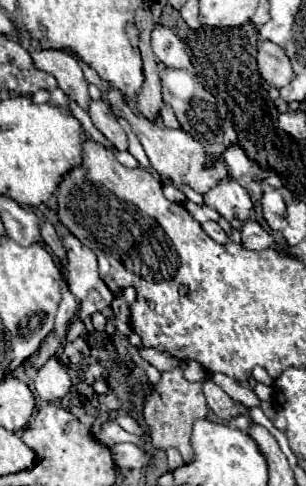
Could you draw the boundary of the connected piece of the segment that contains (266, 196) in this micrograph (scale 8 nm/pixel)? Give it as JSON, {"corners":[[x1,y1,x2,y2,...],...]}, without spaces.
{"corners":[[263,185,263,197,261,197,261,205,263,205,263,217,269,223,271,229,281,231,287,225,287,205,285,199,281,195,279,189,271,189,271,185]]}

